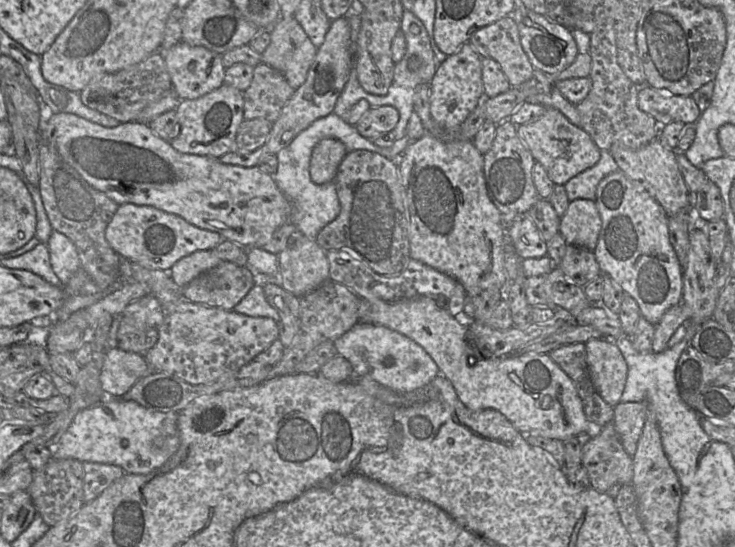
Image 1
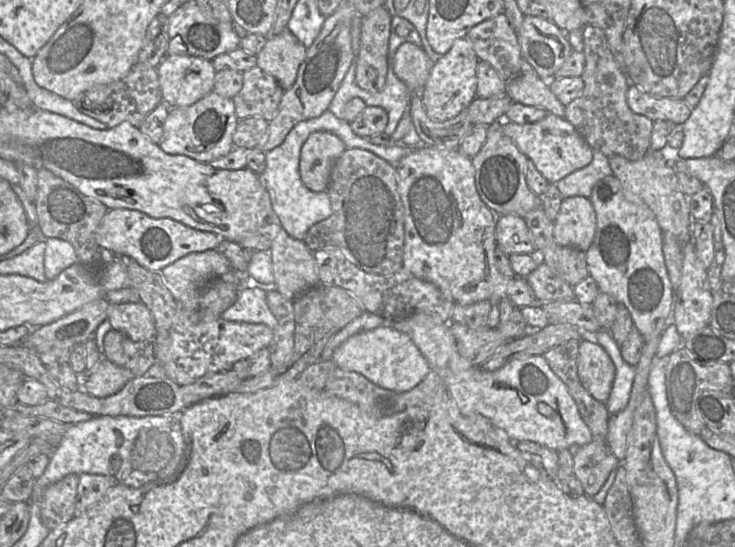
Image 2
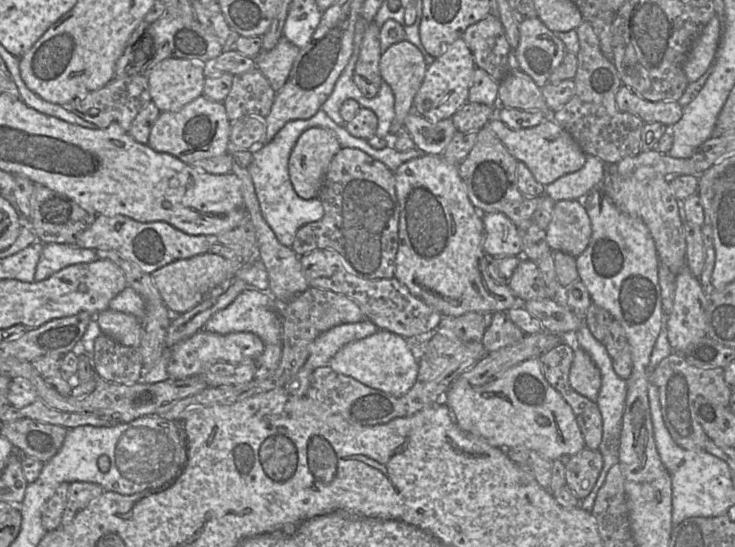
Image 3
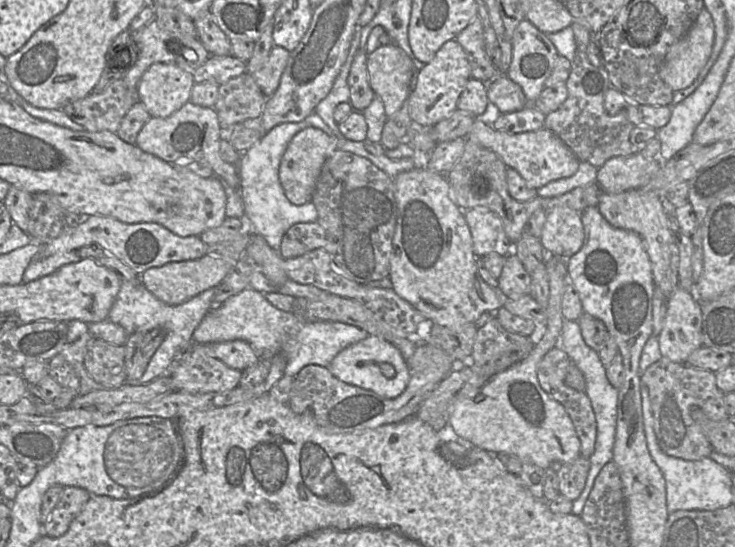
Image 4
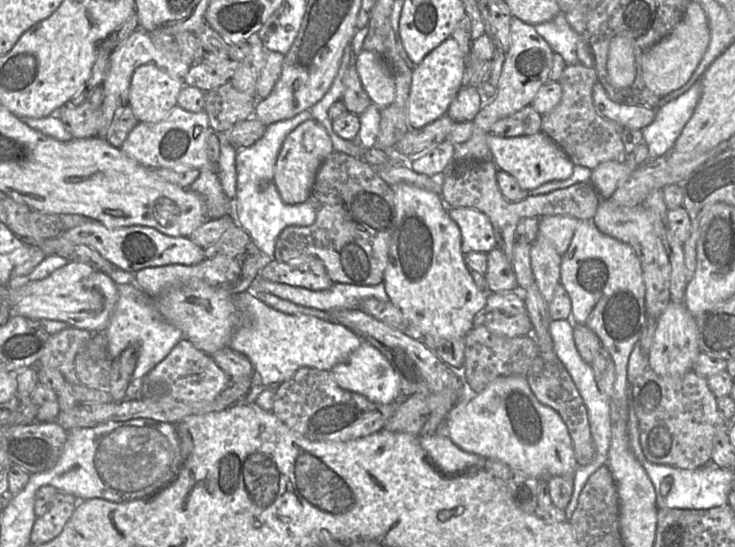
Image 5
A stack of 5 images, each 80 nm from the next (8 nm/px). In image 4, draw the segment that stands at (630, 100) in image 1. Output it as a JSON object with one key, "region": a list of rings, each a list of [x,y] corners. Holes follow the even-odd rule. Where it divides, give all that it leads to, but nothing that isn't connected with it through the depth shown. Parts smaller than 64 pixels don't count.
{"region":[[[574,20],[571,27],[577,52],[565,82],[568,97],[557,110],[546,115],[544,127],[560,138],[580,162],[588,162],[600,168],[611,158],[633,154],[630,135],[636,126],[625,115],[609,115],[605,110],[604,96],[610,88],[608,73],[603,66],[593,65],[587,56],[587,47],[593,40],[593,34],[578,20]]]}

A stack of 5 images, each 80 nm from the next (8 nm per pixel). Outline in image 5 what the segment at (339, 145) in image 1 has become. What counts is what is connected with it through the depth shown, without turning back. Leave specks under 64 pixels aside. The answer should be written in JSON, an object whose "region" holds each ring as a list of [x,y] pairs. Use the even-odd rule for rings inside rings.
{"region":[[[315,119],[301,123],[287,135],[275,164],[273,179],[281,199],[286,204],[295,205],[308,200],[316,173],[325,158],[332,152],[334,149],[331,138]]]}

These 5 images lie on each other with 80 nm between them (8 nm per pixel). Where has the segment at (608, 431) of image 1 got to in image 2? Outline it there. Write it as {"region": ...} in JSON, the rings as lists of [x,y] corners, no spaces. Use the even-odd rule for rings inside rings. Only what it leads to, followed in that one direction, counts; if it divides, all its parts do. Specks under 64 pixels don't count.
{"region":[[[592,440],[578,449],[574,456],[573,472],[580,481],[584,494],[594,496],[609,475],[621,464],[611,452],[606,440]]]}

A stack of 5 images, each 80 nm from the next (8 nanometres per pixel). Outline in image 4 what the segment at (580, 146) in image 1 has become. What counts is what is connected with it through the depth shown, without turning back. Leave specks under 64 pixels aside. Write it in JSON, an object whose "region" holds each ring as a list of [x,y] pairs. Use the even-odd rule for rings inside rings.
{"region":[[[486,114],[481,118],[476,118],[466,139],[478,142],[496,153],[508,168],[512,168],[520,174],[529,188],[539,189],[554,180],[570,177],[577,172],[580,164],[579,159],[562,140],[550,130],[543,127],[536,131],[511,134],[494,129],[492,126],[493,120],[494,118],[492,116],[486,116]]]}

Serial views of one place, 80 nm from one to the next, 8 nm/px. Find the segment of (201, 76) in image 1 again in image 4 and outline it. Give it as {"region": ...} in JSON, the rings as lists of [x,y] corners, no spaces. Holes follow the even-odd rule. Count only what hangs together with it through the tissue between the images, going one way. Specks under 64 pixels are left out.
{"region":[[[156,63],[143,73],[137,84],[139,102],[151,117],[166,118],[189,102],[194,84],[192,71]]]}

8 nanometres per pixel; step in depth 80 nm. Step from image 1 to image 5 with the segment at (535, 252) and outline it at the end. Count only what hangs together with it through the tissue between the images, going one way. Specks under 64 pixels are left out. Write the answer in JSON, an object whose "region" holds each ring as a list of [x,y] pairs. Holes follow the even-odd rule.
{"region":[[[446,205],[450,218],[458,225],[462,244],[461,250],[464,254],[470,252],[488,253],[497,247],[493,226],[489,218],[475,208],[450,208]]]}

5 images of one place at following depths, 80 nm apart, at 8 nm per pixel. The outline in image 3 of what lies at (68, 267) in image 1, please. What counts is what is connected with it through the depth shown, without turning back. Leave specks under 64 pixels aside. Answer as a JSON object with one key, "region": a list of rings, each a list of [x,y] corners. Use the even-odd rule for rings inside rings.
{"region":[[[50,243],[43,244],[35,275],[35,281],[42,281],[65,267],[89,263],[95,259],[96,251],[83,249],[70,244]]]}

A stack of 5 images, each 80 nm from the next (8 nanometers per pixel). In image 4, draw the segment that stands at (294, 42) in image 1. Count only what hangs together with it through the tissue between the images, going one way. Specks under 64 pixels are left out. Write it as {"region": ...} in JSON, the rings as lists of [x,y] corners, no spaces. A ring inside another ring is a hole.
{"region":[[[273,46],[268,58],[253,77],[265,97],[274,94],[286,67],[290,52],[280,46]]]}

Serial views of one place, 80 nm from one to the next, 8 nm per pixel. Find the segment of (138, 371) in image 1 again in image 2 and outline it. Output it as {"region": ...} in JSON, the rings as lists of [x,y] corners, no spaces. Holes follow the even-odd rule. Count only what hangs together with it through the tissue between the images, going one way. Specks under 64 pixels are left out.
{"region":[[[101,356],[95,366],[91,369],[88,380],[84,383],[84,392],[94,397],[107,397],[120,391],[124,385],[133,378],[134,375],[130,370],[116,366]]]}

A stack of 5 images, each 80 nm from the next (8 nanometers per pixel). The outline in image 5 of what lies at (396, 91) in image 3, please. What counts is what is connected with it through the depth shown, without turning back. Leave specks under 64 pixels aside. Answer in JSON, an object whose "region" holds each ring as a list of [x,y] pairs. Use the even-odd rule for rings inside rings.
{"region":[[[361,51],[354,64],[371,102],[384,109],[395,99],[395,81],[387,62],[374,51]]]}

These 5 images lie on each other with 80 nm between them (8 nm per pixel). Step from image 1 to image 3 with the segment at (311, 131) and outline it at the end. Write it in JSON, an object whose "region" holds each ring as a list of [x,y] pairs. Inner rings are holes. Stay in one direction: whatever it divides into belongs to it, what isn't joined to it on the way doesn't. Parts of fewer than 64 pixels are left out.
{"region":[[[319,110],[313,117],[307,120],[294,120],[286,123],[269,143],[254,148],[252,161],[247,167],[247,171],[252,180],[265,222],[274,232],[276,239],[288,247],[292,245],[295,234],[301,226],[319,221],[324,215],[322,203],[317,197],[304,200],[295,193],[288,172],[289,157],[296,141],[304,131],[311,128],[322,128],[332,131],[342,148],[359,149],[384,163],[393,172],[403,163],[422,155],[422,152],[417,148],[405,152],[399,152],[393,146],[380,150],[375,149],[369,145],[368,140],[352,136],[344,125],[336,124],[322,110]]]}

